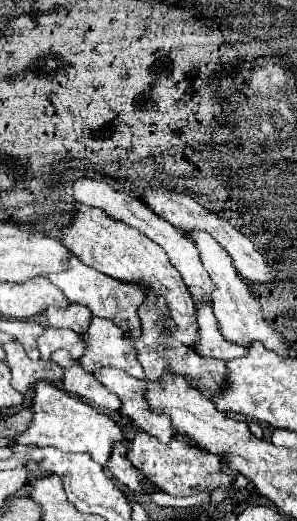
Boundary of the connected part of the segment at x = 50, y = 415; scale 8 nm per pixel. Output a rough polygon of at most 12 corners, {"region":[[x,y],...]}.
{"region":[[44,380],[18,444],[86,452],[124,440],[110,416]]}

